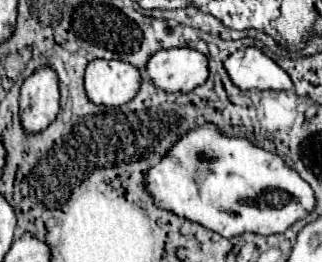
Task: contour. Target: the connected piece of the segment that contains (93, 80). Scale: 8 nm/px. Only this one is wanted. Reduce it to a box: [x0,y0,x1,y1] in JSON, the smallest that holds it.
[86,59,142,107]

